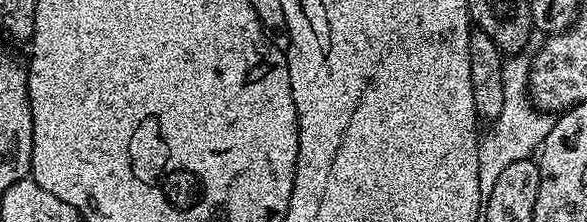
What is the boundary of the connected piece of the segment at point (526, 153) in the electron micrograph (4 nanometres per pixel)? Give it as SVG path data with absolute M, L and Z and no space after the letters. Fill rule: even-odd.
M511 55L503 62L504 73L504 95L507 105L503 114L496 117L492 122L493 131L484 132L479 138L479 154L477 155L477 179L481 187L481 199L484 203L489 199L493 191L493 186L497 183L497 178L501 176L501 171L509 167L512 163L517 163L517 159L531 157L542 146L543 141L549 135L553 124L552 114L529 105L522 115L514 115L515 111L511 104L519 102L527 95L527 80L529 74L529 61L523 55Z

